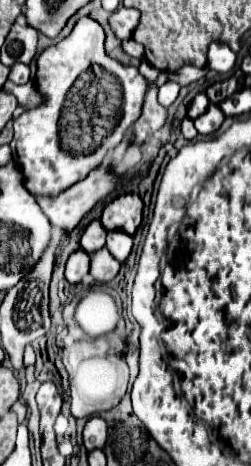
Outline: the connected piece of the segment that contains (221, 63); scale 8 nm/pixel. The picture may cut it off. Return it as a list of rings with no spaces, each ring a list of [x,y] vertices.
[[[211,42],[207,54],[207,66],[215,72],[229,72],[235,66],[235,52],[223,42]]]

